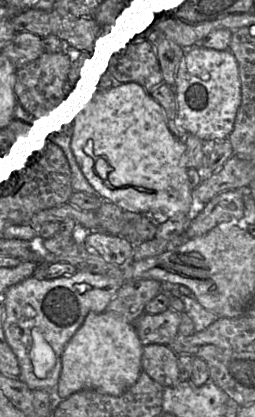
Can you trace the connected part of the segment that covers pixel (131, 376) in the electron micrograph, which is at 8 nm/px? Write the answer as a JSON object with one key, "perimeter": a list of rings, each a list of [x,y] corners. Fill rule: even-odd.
{"perimeter":[[[111,311],[89,312],[64,347],[55,397],[64,400],[84,389],[120,396],[134,385],[142,372],[142,348],[133,324],[124,317]]]}

